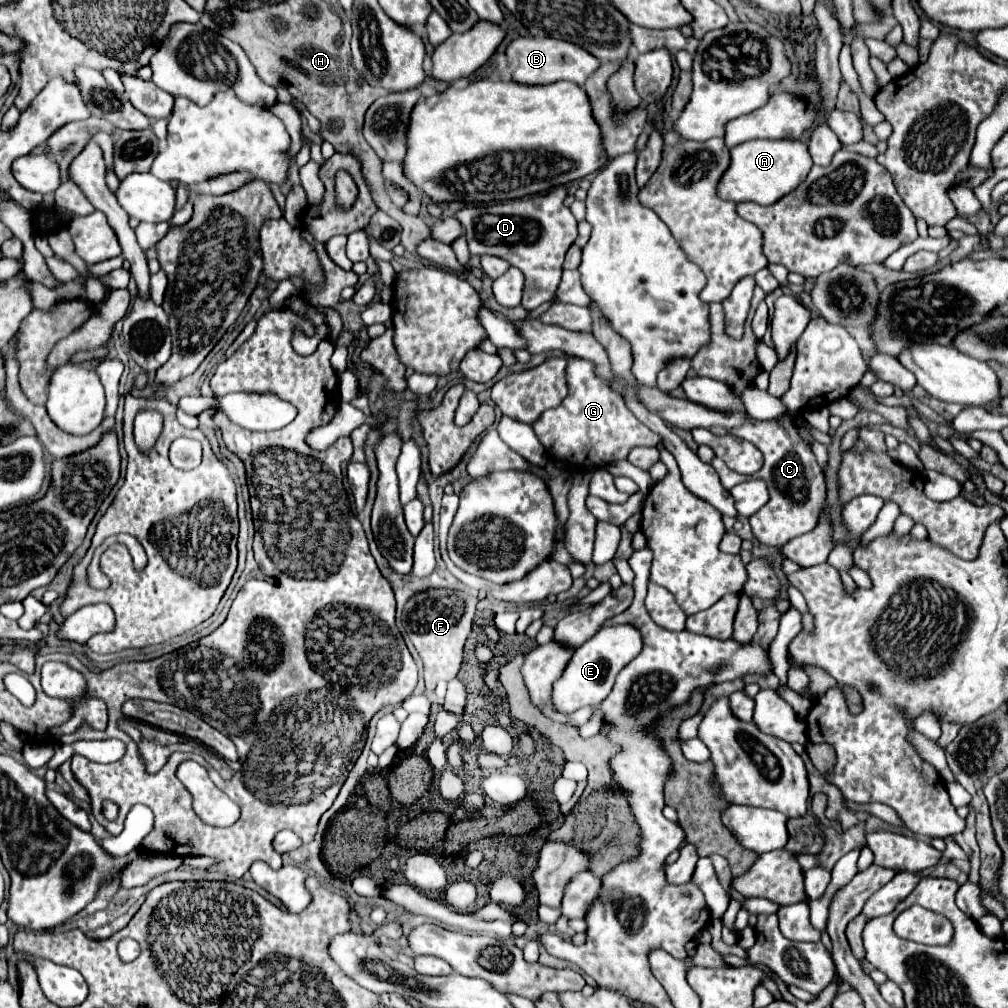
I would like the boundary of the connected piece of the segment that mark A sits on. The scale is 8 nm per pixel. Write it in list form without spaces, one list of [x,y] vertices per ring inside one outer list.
[[[748,140],[730,150],[732,162],[718,184],[718,196],[734,202],[758,202],[772,204],[792,192],[810,172],[812,158],[808,144],[802,140]]]

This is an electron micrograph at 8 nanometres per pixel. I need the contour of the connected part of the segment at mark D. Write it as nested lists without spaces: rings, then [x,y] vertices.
[[[552,188],[548,192],[510,200],[504,204],[484,204],[484,206],[466,206],[456,212],[458,222],[466,230],[470,252],[476,256],[494,254],[508,260],[512,266],[520,268],[526,276],[522,306],[534,310],[540,304],[554,298],[556,288],[562,276],[562,262],[566,250],[574,244],[576,218],[570,208],[564,206],[566,188]]]

